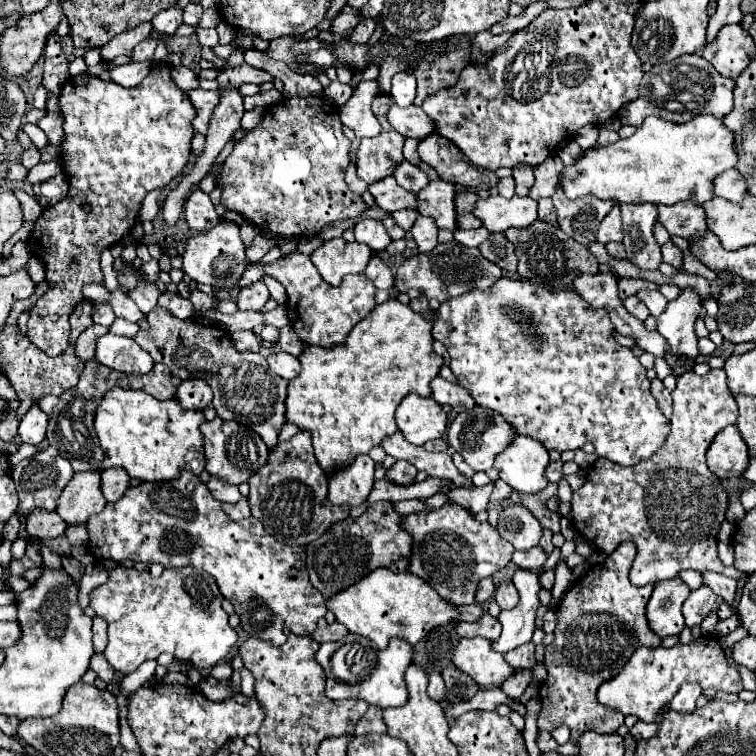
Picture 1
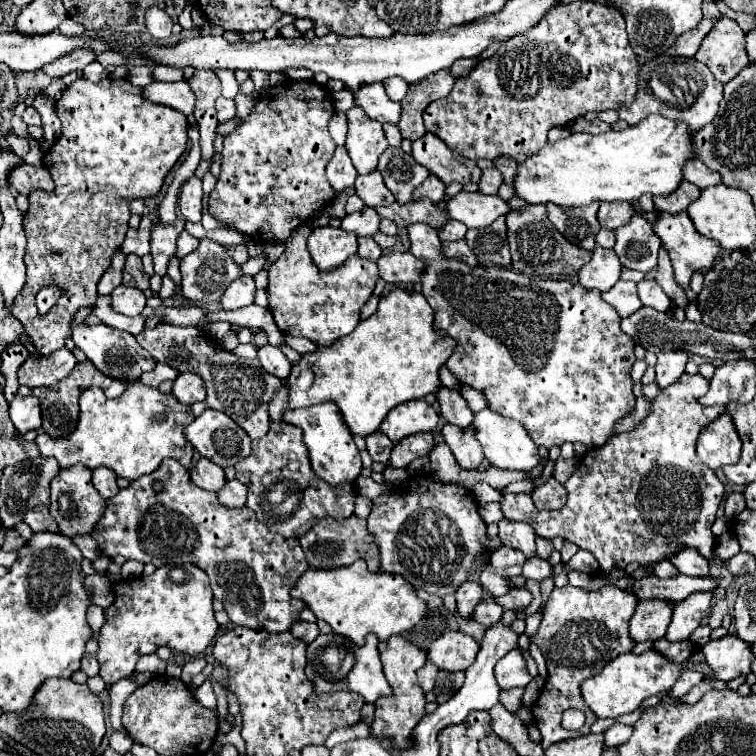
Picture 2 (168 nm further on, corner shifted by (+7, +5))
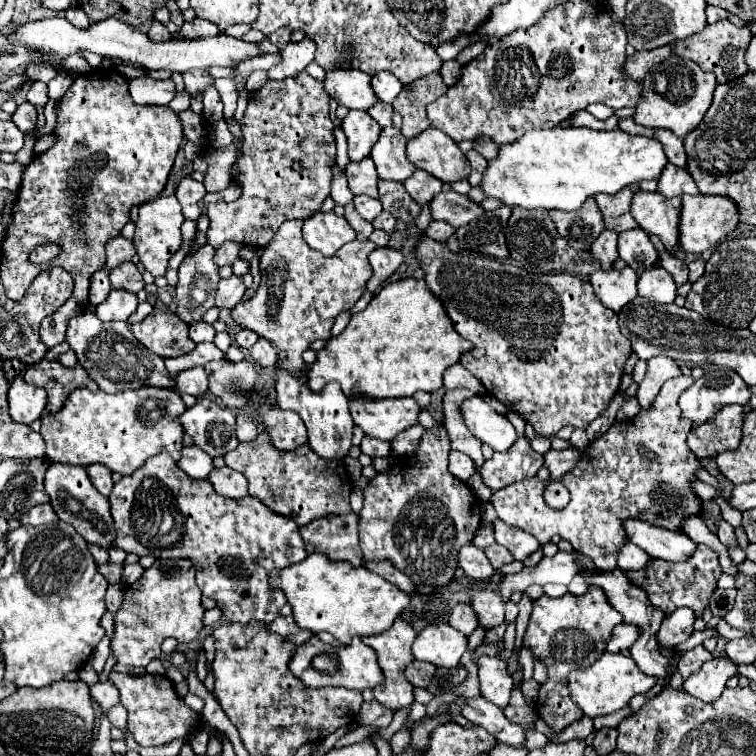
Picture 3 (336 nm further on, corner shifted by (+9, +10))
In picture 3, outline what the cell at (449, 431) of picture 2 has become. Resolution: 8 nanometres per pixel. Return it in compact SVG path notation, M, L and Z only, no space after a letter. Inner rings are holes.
M450 451L448 471L450 471L456 479L460 479L462 483L468 483L468 479L476 473L474 463L470 461L470 457L466 457L464 453L458 453L458 451Z

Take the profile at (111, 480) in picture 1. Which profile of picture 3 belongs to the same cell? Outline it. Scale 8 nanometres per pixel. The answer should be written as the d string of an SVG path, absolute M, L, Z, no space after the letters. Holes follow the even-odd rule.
M88 465L88 477L90 477L90 481L92 481L92 485L104 495L104 497L108 497L110 495L110 491L112 491L112 473L110 473L110 469L106 469L104 465Z

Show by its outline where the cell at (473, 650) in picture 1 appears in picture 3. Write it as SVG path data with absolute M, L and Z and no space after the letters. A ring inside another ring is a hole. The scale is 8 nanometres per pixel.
M436 623L422 629L412 645L412 655L418 661L434 663L436 667L458 667L466 651L468 639L448 623Z

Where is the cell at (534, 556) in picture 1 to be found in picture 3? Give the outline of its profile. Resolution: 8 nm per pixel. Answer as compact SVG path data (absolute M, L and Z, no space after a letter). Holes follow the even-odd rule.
M498 543L488 545L488 547L484 549L484 553L486 553L486 557L490 559L490 563L492 563L492 567L494 567L494 569L500 569L502 565L506 565L506 563L512 563L512 561L514 561L512 553L510 553L506 547L498 545Z

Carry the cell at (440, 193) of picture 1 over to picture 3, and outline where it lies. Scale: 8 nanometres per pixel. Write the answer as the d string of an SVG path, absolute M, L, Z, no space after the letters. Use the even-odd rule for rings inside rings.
M416 169L416 171L404 181L404 187L406 187L406 191L410 193L410 197L412 197L420 207L424 207L424 205L428 205L428 203L432 201L432 197L434 197L436 193L442 191L442 181L438 181L436 177L432 177L432 175L426 173L426 171Z

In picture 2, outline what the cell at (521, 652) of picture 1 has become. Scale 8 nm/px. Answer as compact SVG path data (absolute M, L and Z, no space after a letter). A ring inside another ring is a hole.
M512 650L504 658L500 658L494 668L494 674L496 674L500 688L528 686L528 682L532 680L532 676L526 668L526 660L520 650Z

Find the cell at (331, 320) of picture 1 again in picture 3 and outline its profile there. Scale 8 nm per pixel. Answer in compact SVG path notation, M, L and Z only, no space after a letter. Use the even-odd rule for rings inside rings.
M286 221L276 231L272 241L262 249L262 255L260 255L260 287L256 289L250 301L240 301L232 309L232 319L236 325L254 331L258 337L268 339L276 349L284 349L288 353L286 359L277 362L276 373L280 369L294 371L294 373L300 371L300 367L304 365L300 355L310 347L312 341L330 339L330 329L338 313L348 311L362 297L362 293L366 291L366 281L372 277L372 267L368 263L368 255L376 247L372 241L356 239L352 243L342 245L342 249L338 249L336 255L324 257L322 253L306 245L306 241L302 239L300 227L302 227L302 221Z

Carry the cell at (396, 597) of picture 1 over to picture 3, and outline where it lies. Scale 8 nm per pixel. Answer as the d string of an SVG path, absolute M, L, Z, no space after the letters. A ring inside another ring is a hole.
M318 553L308 555L304 561L270 573L270 583L280 587L292 607L292 617L300 629L312 631L314 635L328 631L340 643L350 645L354 637L376 635L390 629L394 619L406 609L410 597L396 585L388 583L376 573L364 567L352 567L340 561L334 565Z

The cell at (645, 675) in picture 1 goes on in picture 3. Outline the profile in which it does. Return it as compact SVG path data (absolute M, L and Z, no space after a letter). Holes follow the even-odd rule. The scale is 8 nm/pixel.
M604 653L588 669L574 669L568 675L570 697L584 711L584 715L590 719L600 717L600 715L608 715L608 713L614 713L614 711L626 707L634 695L646 693L648 689L654 687L654 683L656 683L654 677L642 673L638 669L638 665L634 665L634 661L630 661L630 657L618 655L618 653L616 655Z

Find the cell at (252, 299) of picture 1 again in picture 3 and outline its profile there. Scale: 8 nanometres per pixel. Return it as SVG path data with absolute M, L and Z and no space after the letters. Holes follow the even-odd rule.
M232 275L230 279L224 279L218 283L216 291L216 307L218 309L232 309L236 303L242 301L246 293L246 287L242 283L242 277Z

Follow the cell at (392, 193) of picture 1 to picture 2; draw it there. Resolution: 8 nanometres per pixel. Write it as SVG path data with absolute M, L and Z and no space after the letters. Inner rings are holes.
M378 170L356 178L356 194L364 200L366 206L390 206L394 202L394 194L386 188Z

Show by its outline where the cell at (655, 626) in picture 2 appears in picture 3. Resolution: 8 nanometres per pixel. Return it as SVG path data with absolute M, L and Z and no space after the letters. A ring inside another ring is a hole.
M620 623L614 629L610 641L606 643L606 651L608 653L622 653L624 649L630 649L630 645L634 643L634 637L638 637L638 633L634 633L634 629L630 629L630 625Z

